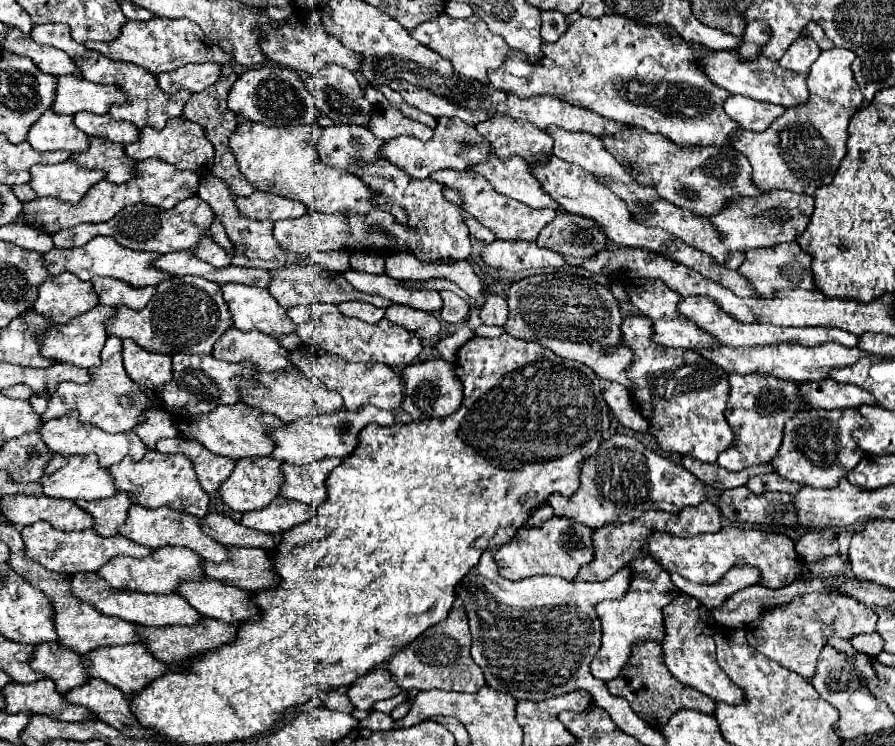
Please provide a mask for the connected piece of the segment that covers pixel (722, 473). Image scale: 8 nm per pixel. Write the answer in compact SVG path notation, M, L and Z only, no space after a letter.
M682 459L682 465L694 473L700 481L708 483L708 485L714 485L718 487L720 491L722 489L732 489L732 487L740 487L748 481L748 477L752 475L758 475L758 473L770 473L772 467L770 465L756 465L752 469L744 469L740 473L730 473L726 469L720 469L718 463L700 463L700 461L692 461L692 459Z

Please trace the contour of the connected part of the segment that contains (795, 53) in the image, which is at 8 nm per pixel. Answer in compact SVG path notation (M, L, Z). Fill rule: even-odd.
M798 37L798 39L786 49L786 53L782 55L782 59L780 59L778 63L780 63L784 69L788 69L788 71L808 75L812 63L818 59L818 55L820 55L820 49L818 49L818 45L816 45L812 39L808 39L808 37Z

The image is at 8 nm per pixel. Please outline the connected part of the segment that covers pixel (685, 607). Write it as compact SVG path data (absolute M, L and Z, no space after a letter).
M680 593L670 605L664 607L664 641L662 641L662 653L664 653L664 665L668 671L680 681L686 683L700 693L708 695L714 701L722 703L744 703L744 693L734 685L726 673L716 663L716 645L714 645L714 621L708 617L708 609L696 601L690 595Z

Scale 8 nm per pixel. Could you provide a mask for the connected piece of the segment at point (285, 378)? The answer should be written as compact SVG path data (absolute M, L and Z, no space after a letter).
M292 365L292 369L286 369L284 373L258 373L256 379L258 379L256 387L246 387L246 389L240 387L240 399L250 407L276 415L284 423L296 421L298 417L306 417L306 415L334 413L338 409L344 409L342 397L338 393L330 391L320 381L306 377L296 365Z

